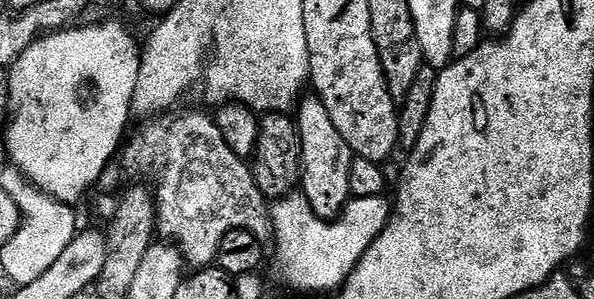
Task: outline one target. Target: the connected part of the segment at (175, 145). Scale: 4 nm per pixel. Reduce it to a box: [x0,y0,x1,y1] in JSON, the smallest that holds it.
[121,113,275,268]

